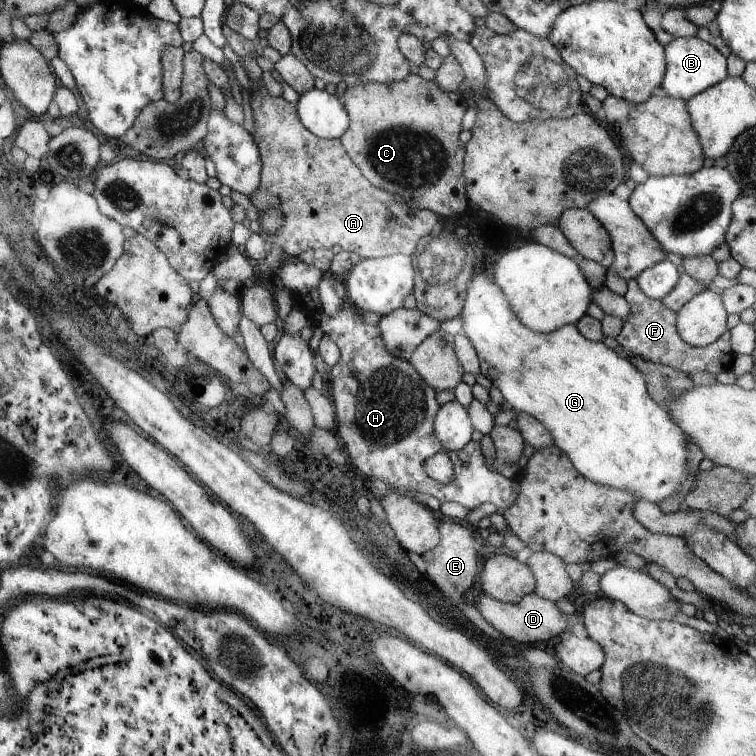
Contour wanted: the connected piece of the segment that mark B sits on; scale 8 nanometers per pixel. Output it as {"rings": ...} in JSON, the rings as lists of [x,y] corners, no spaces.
{"rings":[[[676,37],[666,44],[665,50],[669,68],[666,70],[665,80],[662,80],[662,88],[670,97],[688,101],[700,92],[721,83],[728,76],[727,58],[709,42],[704,42],[697,37]]]}

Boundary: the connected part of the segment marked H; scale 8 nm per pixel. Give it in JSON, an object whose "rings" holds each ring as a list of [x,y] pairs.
{"rings":[[[285,257],[279,268],[280,280],[284,283],[284,287],[290,290],[292,297],[295,299],[302,294],[302,302],[295,302],[296,308],[302,310],[306,317],[313,317],[313,324],[320,327],[324,331],[324,335],[327,335],[338,346],[341,358],[338,364],[330,370],[330,377],[328,378],[329,396],[333,400],[337,414],[336,434],[341,440],[343,450],[349,457],[348,462],[352,463],[364,476],[378,479],[405,494],[428,494],[442,503],[453,501],[469,510],[483,503],[491,503],[498,510],[510,508],[522,492],[521,484],[516,480],[514,483],[517,484],[518,488],[512,488],[512,482],[508,478],[488,470],[488,466],[484,464],[484,456],[482,456],[482,448],[480,448],[479,442],[471,441],[459,452],[447,452],[448,458],[454,466],[454,480],[450,484],[440,484],[440,482],[435,482],[426,475],[425,461],[442,451],[441,442],[433,429],[441,406],[436,399],[436,390],[426,384],[409,360],[398,357],[385,348],[381,328],[378,325],[366,324],[363,320],[364,314],[347,297],[343,298],[344,302],[342,302],[340,310],[336,314],[333,316],[325,314],[322,302],[318,298],[318,288],[316,288],[322,280],[322,272],[316,266],[310,266],[300,258]]]}

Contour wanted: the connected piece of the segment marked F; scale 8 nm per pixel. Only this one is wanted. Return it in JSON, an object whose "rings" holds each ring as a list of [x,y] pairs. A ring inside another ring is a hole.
{"rings":[[[635,279],[628,281],[624,298],[630,306],[631,316],[628,318],[628,322],[623,324],[620,334],[615,337],[621,353],[627,356],[634,354],[634,356],[640,356],[648,362],[665,365],[685,374],[706,371],[712,375],[718,375],[724,370],[730,370],[732,362],[737,356],[730,344],[730,332],[720,336],[718,341],[712,345],[706,347],[690,346],[690,344],[686,344],[685,340],[682,340],[681,334],[678,332],[676,312],[666,308],[662,301],[645,296]]]}

